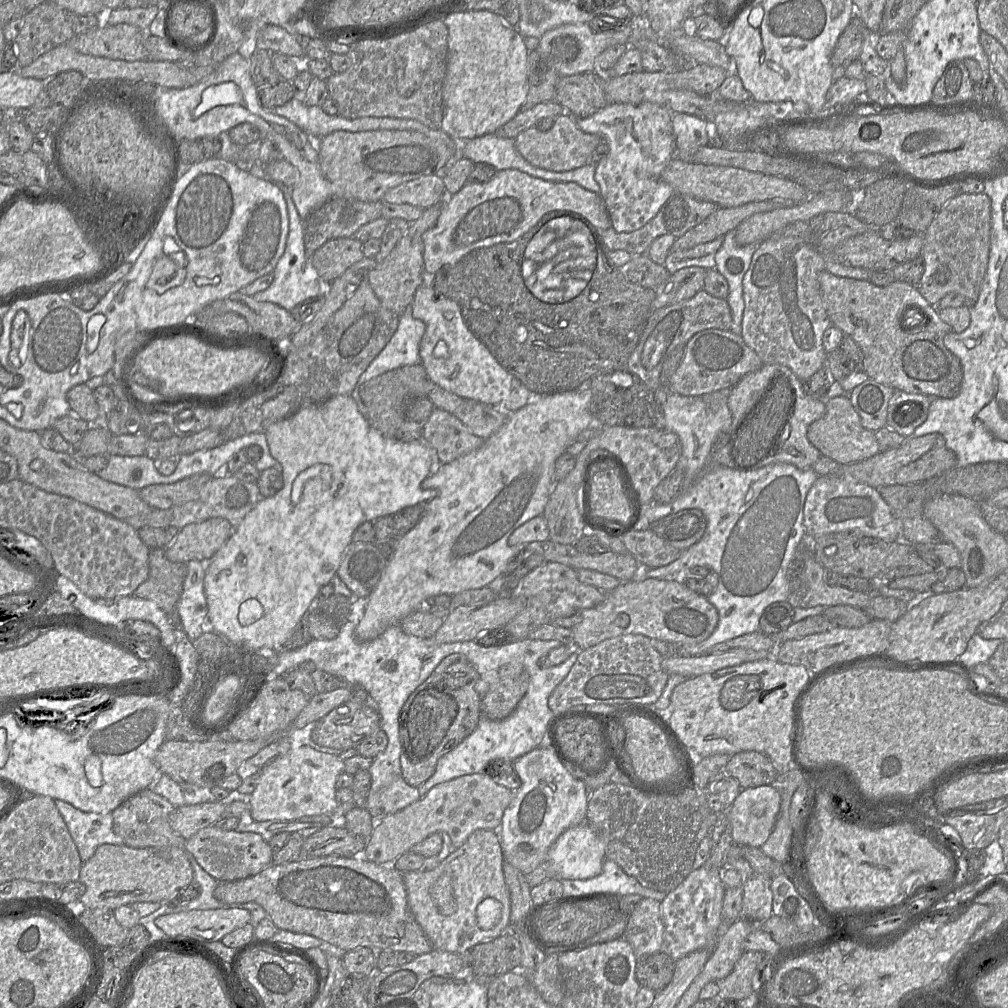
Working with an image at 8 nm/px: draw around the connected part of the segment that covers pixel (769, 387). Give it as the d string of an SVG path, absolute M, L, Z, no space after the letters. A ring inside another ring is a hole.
M764 364L759 370L745 375L730 388L728 405L732 423L729 430L717 437L710 453L709 468L749 471L786 463L800 469L812 469L822 456L809 441L807 430L811 423L825 414L825 400L808 395L803 381L788 367Z

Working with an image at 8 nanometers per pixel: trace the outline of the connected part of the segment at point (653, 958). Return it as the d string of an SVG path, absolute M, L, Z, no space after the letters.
M665 952L637 955L636 978L641 987L660 991L671 981L675 960Z

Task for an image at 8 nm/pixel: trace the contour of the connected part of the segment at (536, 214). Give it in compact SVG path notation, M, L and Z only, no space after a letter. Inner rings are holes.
M506 169L496 171L486 182L466 183L458 192L445 195L435 226L423 234L423 269L434 274L444 265L456 264L475 249L513 242L544 216L560 212L581 218L594 230L611 228L601 196L574 182L547 181L516 169Z

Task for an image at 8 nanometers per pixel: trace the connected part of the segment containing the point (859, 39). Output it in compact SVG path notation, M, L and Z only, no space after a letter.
M854 15L840 35L831 56L833 67L846 66L859 59L864 38L864 23Z

